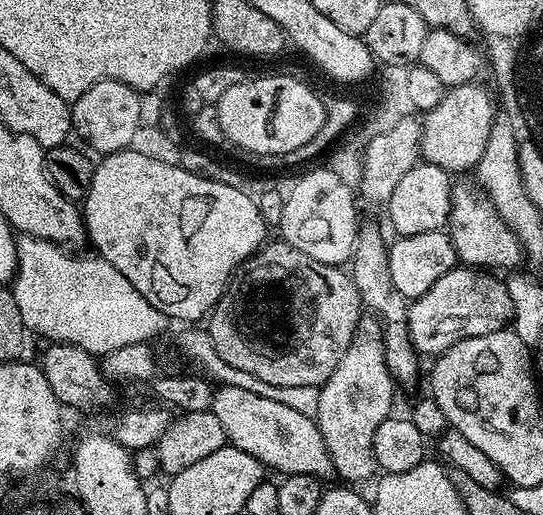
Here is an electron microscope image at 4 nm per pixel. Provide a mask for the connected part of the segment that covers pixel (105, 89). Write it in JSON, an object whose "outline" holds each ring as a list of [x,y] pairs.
{"outline":[[[100,79],[85,94],[74,100],[71,107],[71,126],[74,134],[87,141],[99,154],[130,148],[135,134],[141,131],[140,92],[123,82]]]}

